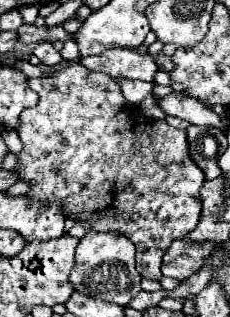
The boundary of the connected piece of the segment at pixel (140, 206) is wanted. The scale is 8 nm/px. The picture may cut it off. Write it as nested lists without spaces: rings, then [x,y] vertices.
[[[68,63],[64,69],[52,71],[46,77],[38,77],[38,79],[28,79],[30,89],[34,89],[40,95],[40,101],[36,107],[22,111],[22,127],[18,127],[18,135],[24,143],[24,149],[18,153],[20,157],[20,165],[16,167],[20,179],[24,181],[32,181],[34,187],[28,191],[30,199],[34,201],[42,201],[42,199],[60,199],[66,207],[68,215],[76,215],[80,221],[86,221],[94,227],[94,231],[120,231],[124,233],[128,239],[132,239],[132,243],[136,245],[136,269],[142,277],[150,277],[150,279],[160,279],[160,265],[162,265],[162,255],[166,253],[166,249],[172,245],[172,241],[176,239],[184,239],[190,231],[194,231],[194,227],[198,225],[200,219],[200,211],[202,211],[202,197],[200,197],[200,189],[204,183],[204,175],[202,171],[192,163],[190,155],[188,155],[188,143],[186,143],[186,131],[174,129],[170,127],[164,119],[156,121],[156,119],[146,119],[142,117],[142,113],[136,113],[132,109],[126,107],[120,85],[104,73],[96,73],[86,69],[82,63]]]

